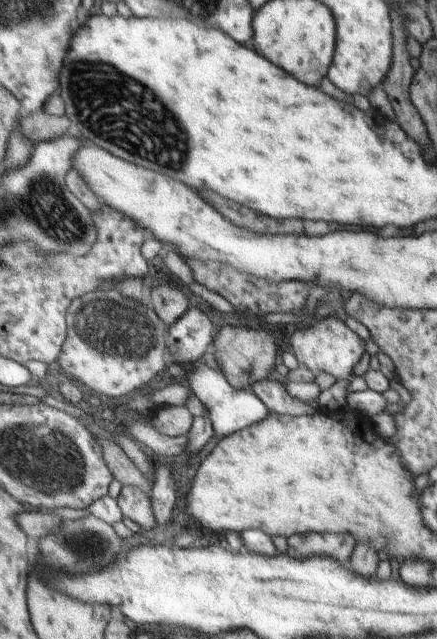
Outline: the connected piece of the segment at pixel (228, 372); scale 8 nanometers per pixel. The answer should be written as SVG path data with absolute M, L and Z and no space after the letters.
M222 327L217 329L215 334L213 354L228 383L234 389L242 391L248 386L252 388L259 381L270 379L270 371L274 369L278 359L278 347L274 335L268 331L246 327Z

